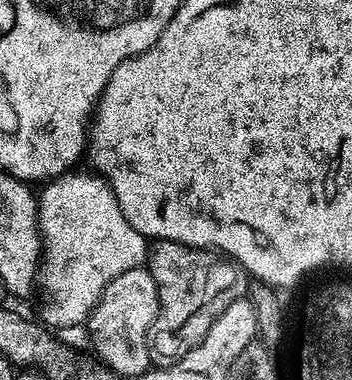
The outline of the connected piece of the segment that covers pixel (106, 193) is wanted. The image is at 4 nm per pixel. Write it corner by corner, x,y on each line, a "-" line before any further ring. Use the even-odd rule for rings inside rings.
80,170
56,176
42,185
43,193
37,196
39,205
39,231
41,233
41,263
37,269
37,280
43,283
43,309
38,319
52,330
75,328
86,325
88,316
97,306
101,294
125,270
140,267
149,256
148,237
142,236
123,217
121,206
113,194
110,183
98,174
86,176

